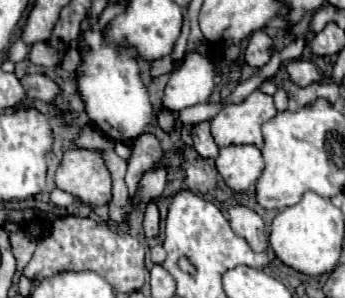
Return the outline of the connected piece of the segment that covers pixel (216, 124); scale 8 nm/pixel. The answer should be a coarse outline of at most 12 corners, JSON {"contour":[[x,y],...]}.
{"contour":[[253,90],[211,120],[219,148],[263,148],[261,126],[277,114],[273,98]]}

